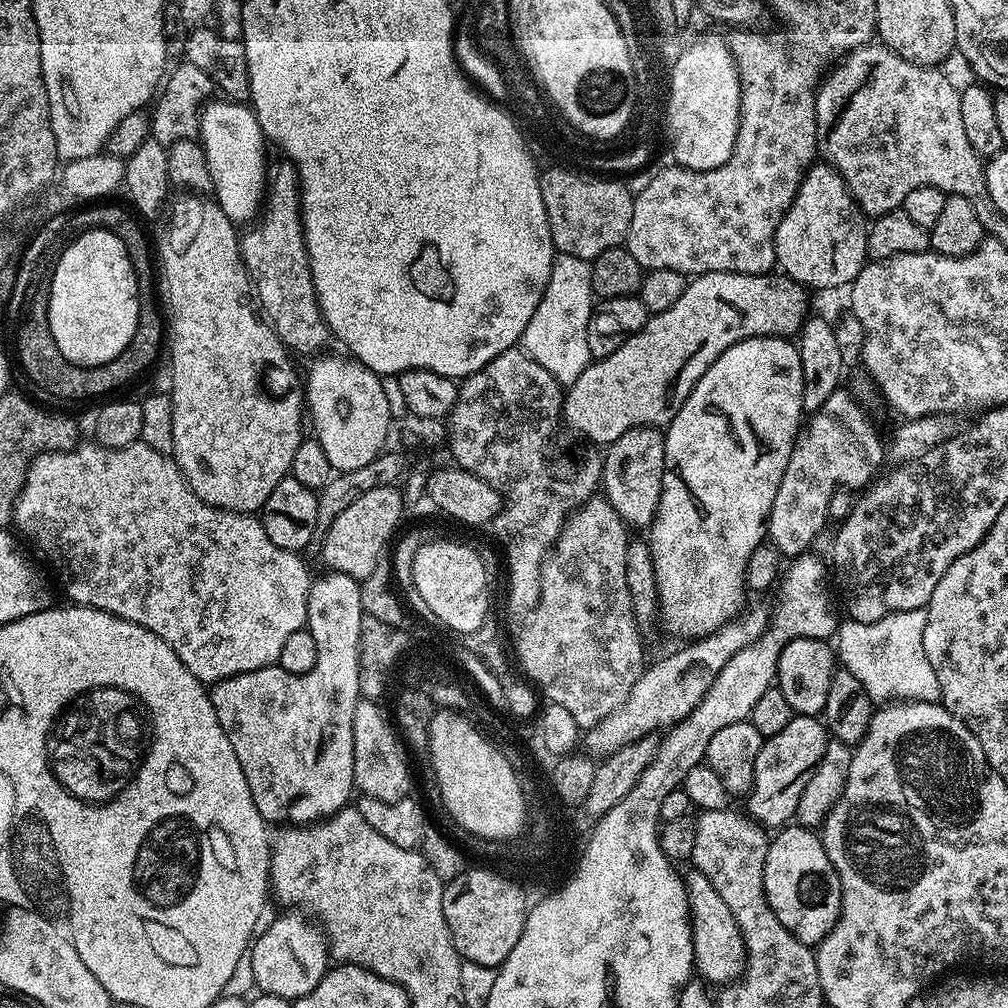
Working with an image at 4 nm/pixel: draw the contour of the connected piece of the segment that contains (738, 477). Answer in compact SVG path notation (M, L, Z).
M751 336L749 340L738 342L734 346L730 346L730 350L723 352L715 362L710 366L710 370L706 370L706 374L702 374L697 380L692 392L684 400L684 405L676 409L676 416L672 423L667 425L666 435L664 438L664 482L662 494L660 495L660 509L656 511L656 518L650 525L650 533L652 532L652 540L650 539L651 556L653 562L653 574L657 584L657 598L659 600L659 615L658 620L664 628L672 636L681 636L681 641L688 642L693 638L702 636L709 636L710 633L716 632L722 625L731 624L737 616L740 615L744 604L744 592L746 593L746 585L744 583L744 572L747 570L748 559L750 554L754 554L754 550L762 543L766 536L766 525L768 523L768 515L772 510L772 503L776 498L776 491L782 482L782 476L788 465L788 459L792 453L792 446L796 443L798 433L802 428L802 420L800 424L800 411L805 411L806 405L804 403L804 371L802 370L802 358L800 357L799 347L791 339L782 336Z

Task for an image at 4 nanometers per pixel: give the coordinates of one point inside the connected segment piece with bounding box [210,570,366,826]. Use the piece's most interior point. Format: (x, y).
(294, 735)

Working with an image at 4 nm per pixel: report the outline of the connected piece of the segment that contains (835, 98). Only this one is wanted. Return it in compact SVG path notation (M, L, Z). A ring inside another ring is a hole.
M880 42L865 44L863 48L855 48L854 51L843 57L832 70L832 88L820 86L816 90L816 130L817 133L822 134L822 152L823 155L824 152L828 155L825 156L827 163L833 165L839 172L840 177L846 182L850 194L855 198L856 204L863 210L865 216L875 218L885 216L888 212L895 212L903 205L906 194L910 194L910 190L914 190L918 186L934 186L945 194L965 196L976 207L976 213L980 216L980 220L988 220L988 224L992 224L992 220L996 220L996 216L992 216L992 208L988 208L990 194L988 193L986 164L972 149L966 138L966 129L962 126L961 89L952 85L950 77L943 76L939 67L927 68L921 64L910 62L892 49L884 47L883 43Z

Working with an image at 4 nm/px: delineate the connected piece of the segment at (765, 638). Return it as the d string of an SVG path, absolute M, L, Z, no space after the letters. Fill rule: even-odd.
M813 554L795 557L792 564L787 565L779 585L780 596L784 599L784 613L780 621L773 623L769 631L753 642L749 648L743 648L722 671L718 678L706 690L702 702L694 706L694 710L685 720L680 721L678 730L667 733L664 744L657 751L656 757L640 772L640 782L656 782L660 788L660 797L666 798L668 792L674 791L685 783L696 764L701 763L708 755L710 738L722 730L722 726L734 726L738 722L751 717L758 698L773 687L777 679L776 667L780 661L780 652L790 640L799 636L828 640L837 631L837 621L832 621L828 613L828 600L824 597L824 564ZM680 731L680 732L676 732ZM672 732L672 733L671 733Z

